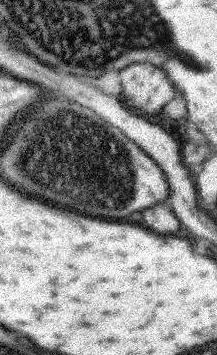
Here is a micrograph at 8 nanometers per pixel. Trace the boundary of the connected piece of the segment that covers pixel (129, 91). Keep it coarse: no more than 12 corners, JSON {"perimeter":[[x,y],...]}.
{"perimeter":[[148,62],[123,68],[127,104],[159,114],[176,93]]}

